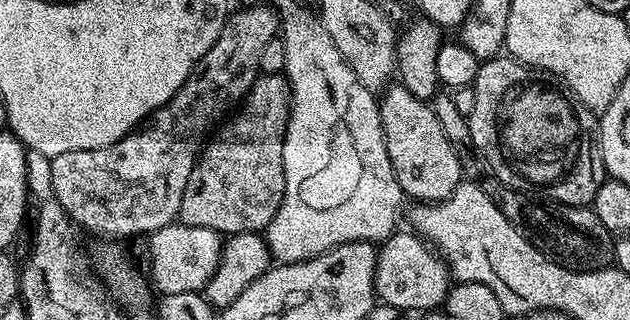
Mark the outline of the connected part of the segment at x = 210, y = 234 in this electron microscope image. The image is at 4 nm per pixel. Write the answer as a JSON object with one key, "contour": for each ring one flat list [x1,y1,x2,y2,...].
{"contour":[[179,220,147,235,146,242,148,274,152,277,153,284,160,289,161,295,203,291,210,276,214,276,214,268,218,268,218,260,224,247,224,238,220,232,210,228,184,226]]}

